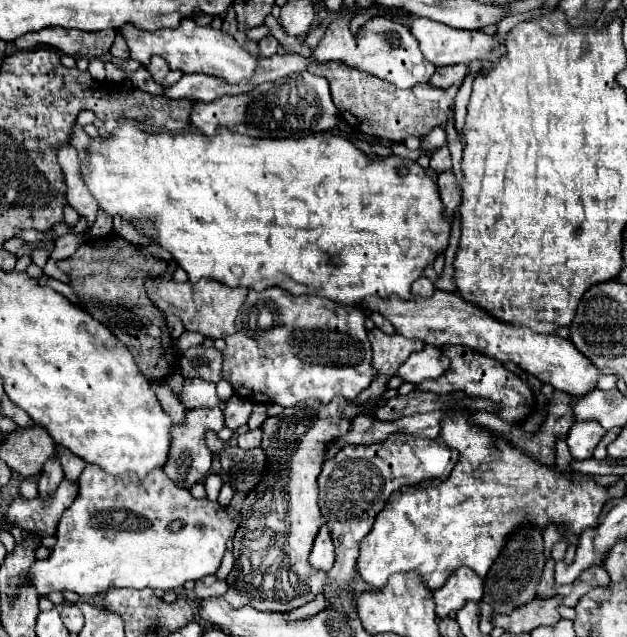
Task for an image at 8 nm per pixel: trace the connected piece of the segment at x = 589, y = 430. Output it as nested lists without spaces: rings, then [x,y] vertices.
[[[575,422],[567,436],[567,444],[573,458],[575,460],[591,458],[593,450],[597,448],[605,434],[607,432],[603,430],[603,426],[599,426],[599,422]]]

